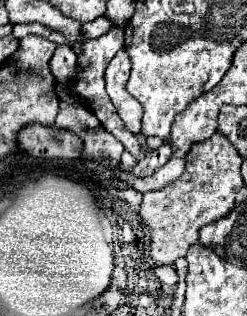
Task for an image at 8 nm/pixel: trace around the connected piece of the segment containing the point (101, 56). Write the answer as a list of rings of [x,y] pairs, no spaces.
[[[113,27],[109,33],[105,33],[105,35],[97,37],[97,39],[89,39],[87,45],[83,45],[83,53],[81,53],[79,59],[77,59],[77,63],[79,63],[81,67],[85,67],[85,71],[81,71],[75,79],[69,81],[69,89],[75,91],[75,93],[81,97],[81,101],[99,117],[101,125],[103,125],[109,133],[113,133],[113,135],[125,145],[125,149],[127,149],[133,157],[139,157],[139,155],[141,155],[141,143],[139,143],[139,139],[123,125],[123,121],[121,121],[119,115],[117,115],[115,105],[111,103],[111,99],[109,99],[109,95],[107,95],[107,91],[105,91],[105,69],[107,69],[109,61],[115,57],[115,53],[117,53],[119,49],[123,49],[123,29],[121,29],[121,27]]]

